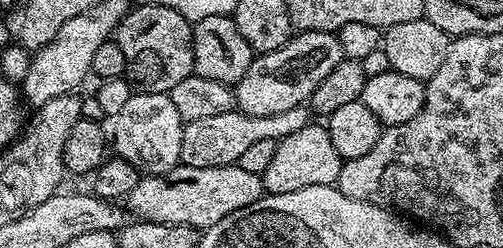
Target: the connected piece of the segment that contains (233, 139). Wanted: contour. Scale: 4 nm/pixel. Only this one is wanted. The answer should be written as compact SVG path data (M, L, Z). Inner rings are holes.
M306 103L272 117L252 117L237 109L217 117L204 117L201 121L185 124L181 162L188 167L233 167L249 146L259 141L288 137L288 133L304 129L311 121L312 111Z

